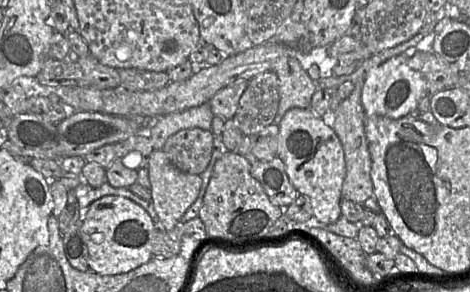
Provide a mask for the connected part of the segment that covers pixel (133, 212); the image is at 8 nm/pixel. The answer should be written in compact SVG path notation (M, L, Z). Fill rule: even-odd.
M111 194L93 201L84 211L81 225L89 269L100 275L117 275L136 269L153 257L155 231L147 211L126 197Z

